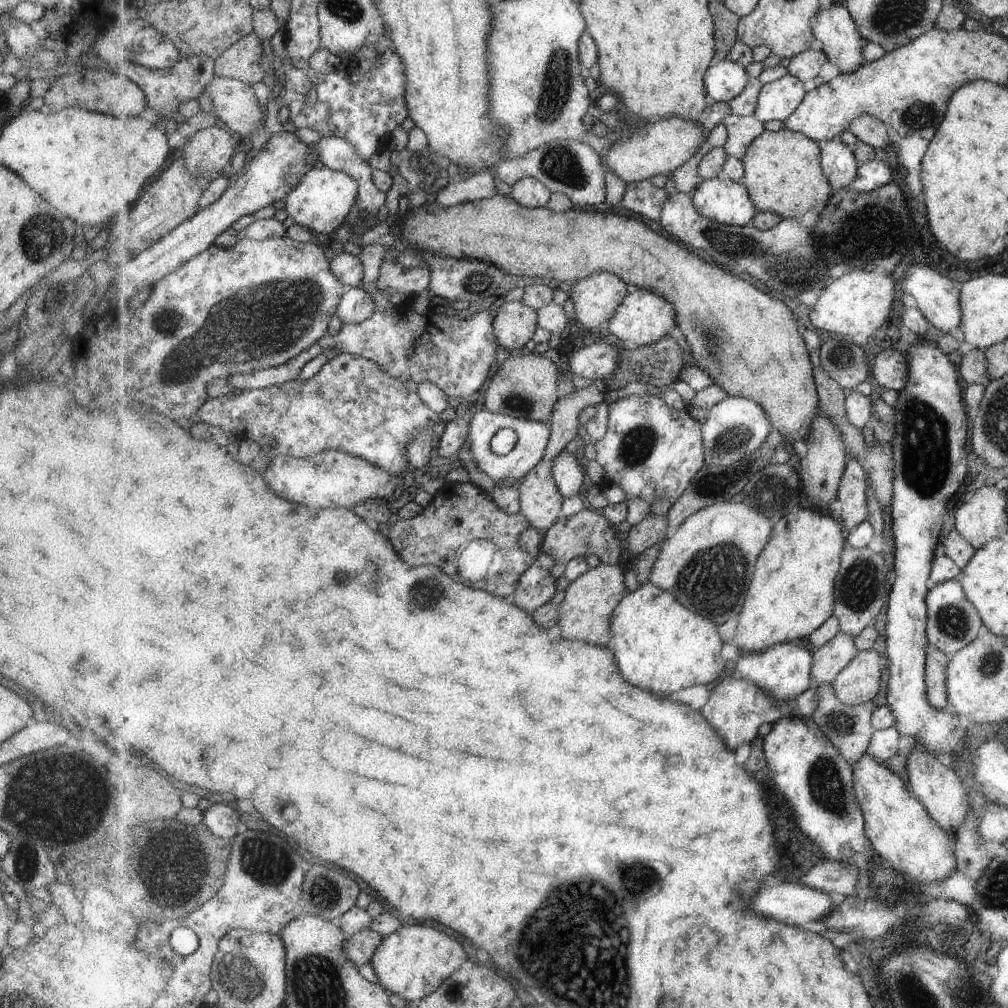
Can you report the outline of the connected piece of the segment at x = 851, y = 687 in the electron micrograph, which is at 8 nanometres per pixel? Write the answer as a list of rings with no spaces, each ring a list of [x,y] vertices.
[[[860,651],[832,685],[839,700],[850,707],[873,700],[883,688],[883,659],[879,652]]]

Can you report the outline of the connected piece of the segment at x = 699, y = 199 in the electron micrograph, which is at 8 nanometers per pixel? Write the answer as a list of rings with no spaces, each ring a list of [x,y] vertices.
[[[729,179],[703,181],[693,193],[698,213],[724,225],[744,227],[752,223],[759,211],[749,189]]]

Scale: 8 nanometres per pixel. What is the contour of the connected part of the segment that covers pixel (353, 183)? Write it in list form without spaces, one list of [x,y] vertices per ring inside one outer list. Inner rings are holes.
[[[327,166],[313,168],[286,198],[286,211],[295,223],[302,224],[313,232],[333,236],[333,232],[337,231],[351,214],[359,194],[358,180],[355,180],[349,173]]]

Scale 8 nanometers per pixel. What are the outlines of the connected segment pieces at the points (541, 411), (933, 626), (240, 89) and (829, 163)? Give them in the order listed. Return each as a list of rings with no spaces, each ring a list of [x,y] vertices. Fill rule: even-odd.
[[[521,352],[503,361],[484,389],[484,405],[492,413],[511,415],[522,419],[550,422],[554,406],[560,399],[560,368],[539,353]]]
[[[960,578],[934,585],[927,595],[928,627],[927,634],[931,645],[945,654],[953,656],[971,644],[985,631],[985,624],[979,609],[969,600]]]
[[[215,76],[204,93],[213,97],[219,123],[231,127],[243,139],[265,126],[266,108],[259,104],[250,84]]]
[[[830,140],[822,147],[822,169],[835,189],[851,188],[858,175],[860,163],[853,147]]]

